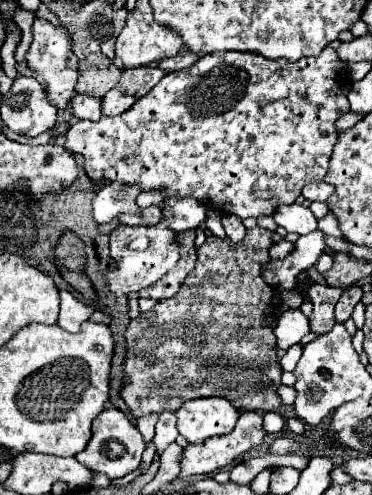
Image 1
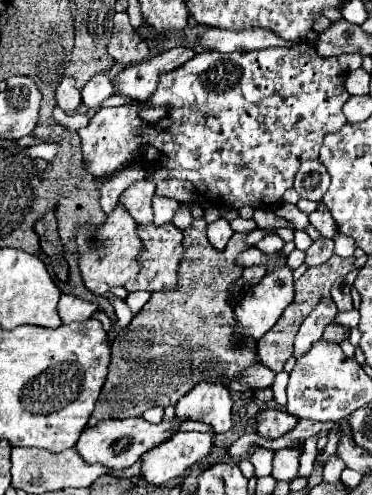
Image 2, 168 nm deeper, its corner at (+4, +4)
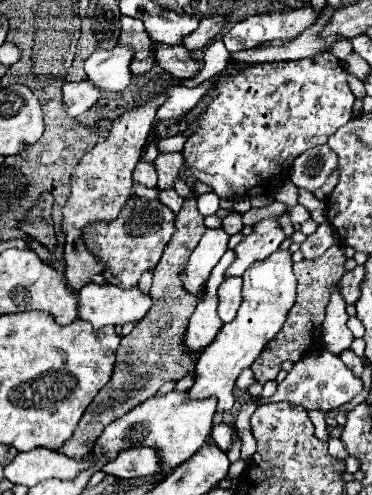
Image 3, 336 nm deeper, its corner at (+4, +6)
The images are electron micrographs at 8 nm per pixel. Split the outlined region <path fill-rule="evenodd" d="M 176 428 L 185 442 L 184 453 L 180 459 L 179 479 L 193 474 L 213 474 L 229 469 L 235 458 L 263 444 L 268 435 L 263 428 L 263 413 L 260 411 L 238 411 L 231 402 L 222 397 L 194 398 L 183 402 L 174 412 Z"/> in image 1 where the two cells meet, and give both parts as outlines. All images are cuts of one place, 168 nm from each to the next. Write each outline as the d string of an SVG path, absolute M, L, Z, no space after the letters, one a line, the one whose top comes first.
M222 397L187 400L174 412L181 440L195 445L232 432L239 415L238 408Z
M240 411L239 419L232 432L223 436L208 438L205 443L199 445L185 443L183 457L180 459L181 470L178 478L187 479L193 474L206 475L229 469L235 458L239 458L241 454L245 454L245 452L263 444L265 437L268 435L263 428L263 416L260 411Z

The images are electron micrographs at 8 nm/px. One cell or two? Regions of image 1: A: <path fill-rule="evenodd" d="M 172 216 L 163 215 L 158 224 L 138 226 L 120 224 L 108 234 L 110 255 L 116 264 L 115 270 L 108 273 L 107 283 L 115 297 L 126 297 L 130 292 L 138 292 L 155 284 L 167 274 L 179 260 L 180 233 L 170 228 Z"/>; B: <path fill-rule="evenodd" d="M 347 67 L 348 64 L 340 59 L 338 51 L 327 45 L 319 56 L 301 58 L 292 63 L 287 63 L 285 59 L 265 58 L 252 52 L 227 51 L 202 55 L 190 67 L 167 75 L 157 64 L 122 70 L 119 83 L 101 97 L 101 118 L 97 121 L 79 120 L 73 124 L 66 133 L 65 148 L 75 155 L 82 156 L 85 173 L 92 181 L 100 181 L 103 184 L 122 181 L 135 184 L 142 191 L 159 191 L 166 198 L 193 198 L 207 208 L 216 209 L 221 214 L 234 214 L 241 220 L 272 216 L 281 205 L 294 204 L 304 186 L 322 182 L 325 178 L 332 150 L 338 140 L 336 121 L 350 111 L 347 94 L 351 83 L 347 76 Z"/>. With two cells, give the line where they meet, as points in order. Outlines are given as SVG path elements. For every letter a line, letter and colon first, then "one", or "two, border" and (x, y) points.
A: one
B: two, border (165, 75), (124, 111), (116, 115), (102, 115)

